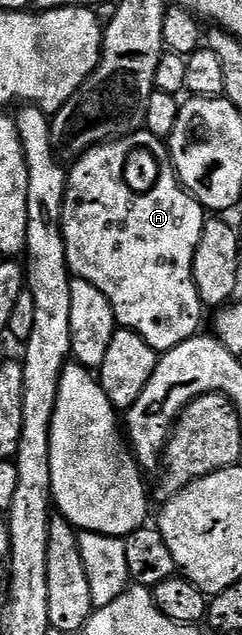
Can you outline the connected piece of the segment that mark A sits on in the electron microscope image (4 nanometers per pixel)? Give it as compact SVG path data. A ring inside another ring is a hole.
M145 130L133 132L130 136L121 136L119 140L107 140L105 144L98 144L95 148L89 148L83 156L79 156L77 160L73 161L72 167L69 169L64 210L62 211L62 233L64 234L66 257L71 273L77 279L92 282L92 286L96 286L96 290L100 290L100 294L104 294L104 298L108 298L108 302L114 311L115 321L121 327L140 334L140 338L144 338L144 342L148 342L148 346L152 346L160 354L169 352L180 342L191 340L194 336L199 335L198 323L202 320L204 305L196 290L196 282L192 274L192 262L196 254L196 246L200 242L200 234L204 230L207 219L208 213L203 208L202 203L195 196L190 195L175 176L174 164L170 161L170 149L164 143L163 137L154 136L151 132Z

